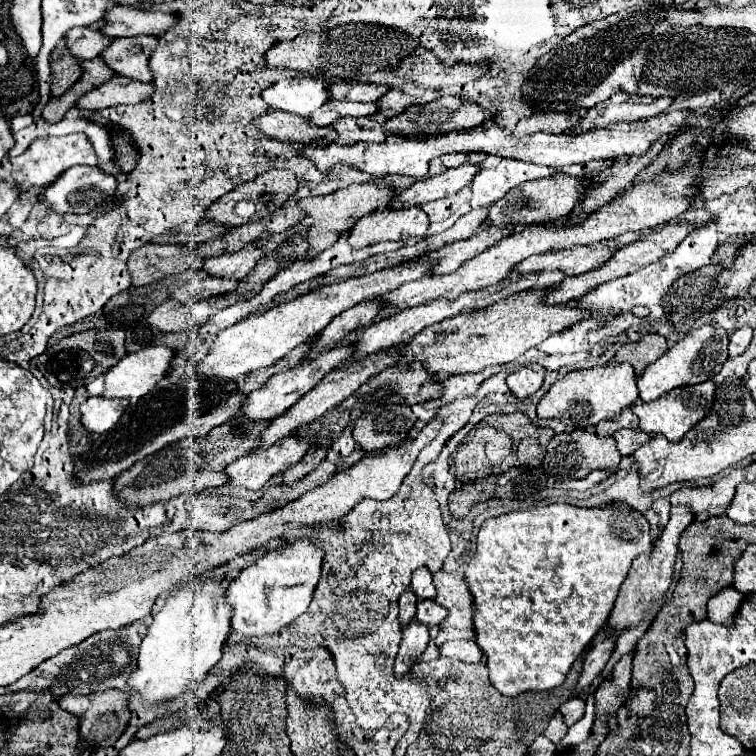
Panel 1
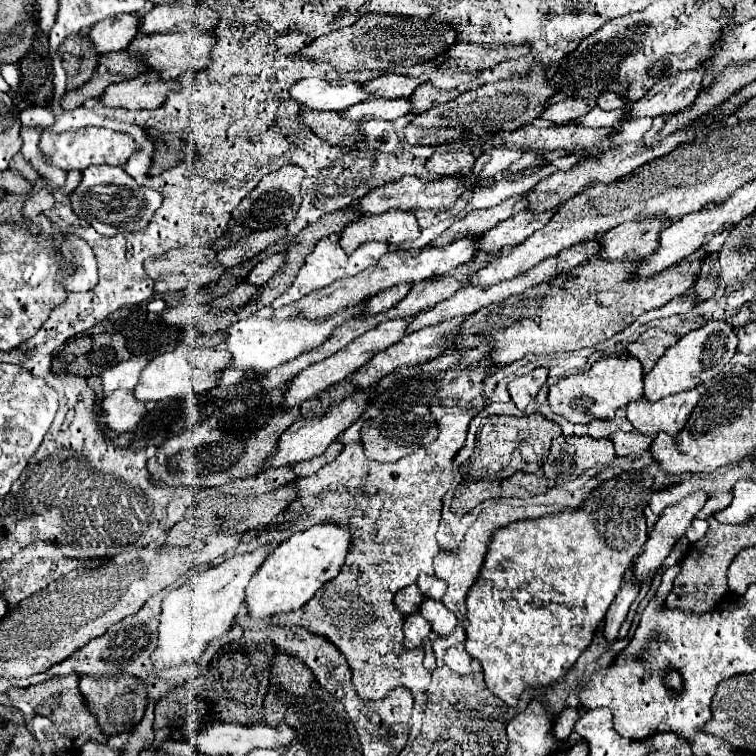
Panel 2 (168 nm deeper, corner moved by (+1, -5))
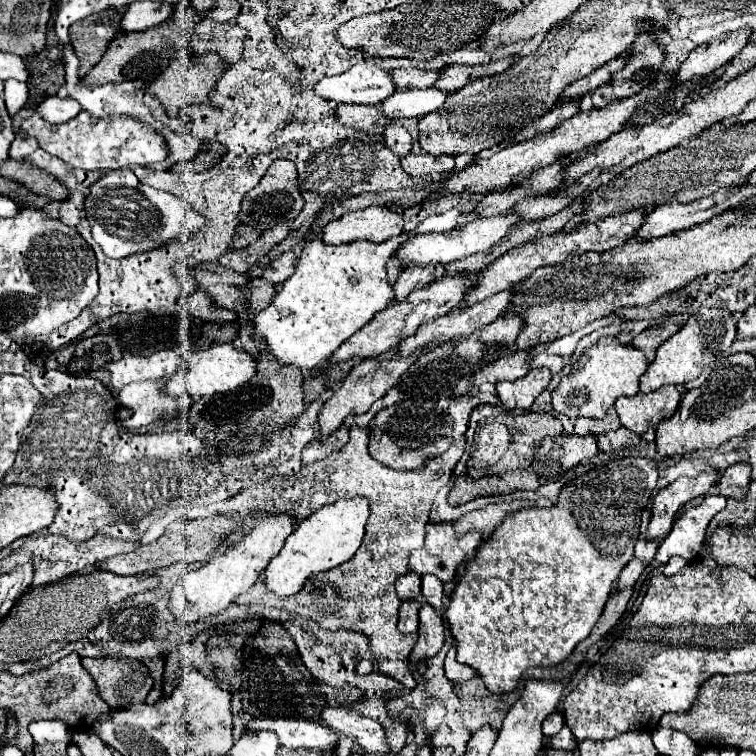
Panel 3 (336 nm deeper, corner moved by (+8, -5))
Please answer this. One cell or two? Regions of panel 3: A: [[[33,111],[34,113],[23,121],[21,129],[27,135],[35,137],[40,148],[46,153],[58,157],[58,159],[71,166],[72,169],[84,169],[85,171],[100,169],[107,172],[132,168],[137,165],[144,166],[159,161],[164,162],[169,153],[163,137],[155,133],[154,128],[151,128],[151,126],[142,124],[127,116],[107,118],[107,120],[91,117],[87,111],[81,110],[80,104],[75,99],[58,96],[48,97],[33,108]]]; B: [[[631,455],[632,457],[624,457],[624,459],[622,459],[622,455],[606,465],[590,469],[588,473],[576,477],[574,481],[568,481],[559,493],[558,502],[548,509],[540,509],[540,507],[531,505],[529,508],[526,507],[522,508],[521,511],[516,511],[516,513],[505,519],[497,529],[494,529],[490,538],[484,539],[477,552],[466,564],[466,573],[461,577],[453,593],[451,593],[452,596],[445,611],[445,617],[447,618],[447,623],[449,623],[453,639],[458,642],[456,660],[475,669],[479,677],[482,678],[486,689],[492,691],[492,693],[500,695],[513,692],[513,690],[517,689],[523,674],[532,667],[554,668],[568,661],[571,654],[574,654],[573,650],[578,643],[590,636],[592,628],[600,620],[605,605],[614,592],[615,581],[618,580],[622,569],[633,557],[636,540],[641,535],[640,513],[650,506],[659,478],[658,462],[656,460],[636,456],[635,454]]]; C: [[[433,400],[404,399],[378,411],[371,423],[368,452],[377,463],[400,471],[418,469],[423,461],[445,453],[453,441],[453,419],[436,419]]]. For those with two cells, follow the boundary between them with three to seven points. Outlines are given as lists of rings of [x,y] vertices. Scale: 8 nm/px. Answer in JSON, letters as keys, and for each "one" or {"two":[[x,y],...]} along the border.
{"A":{"two":[[80,109],[72,118],[59,123],[48,122],[34,112]]},"B":"one","C":"one"}

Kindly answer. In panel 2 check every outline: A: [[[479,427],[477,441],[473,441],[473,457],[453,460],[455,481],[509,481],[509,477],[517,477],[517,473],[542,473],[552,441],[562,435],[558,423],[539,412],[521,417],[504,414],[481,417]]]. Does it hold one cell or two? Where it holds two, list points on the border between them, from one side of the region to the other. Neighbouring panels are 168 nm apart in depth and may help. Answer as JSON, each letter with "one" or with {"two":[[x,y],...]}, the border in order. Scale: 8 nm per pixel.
{"A":"one"}

